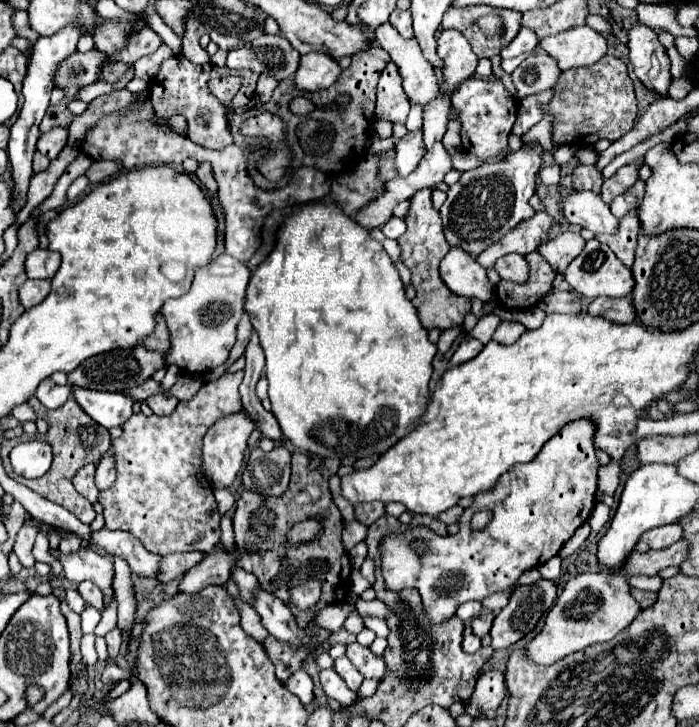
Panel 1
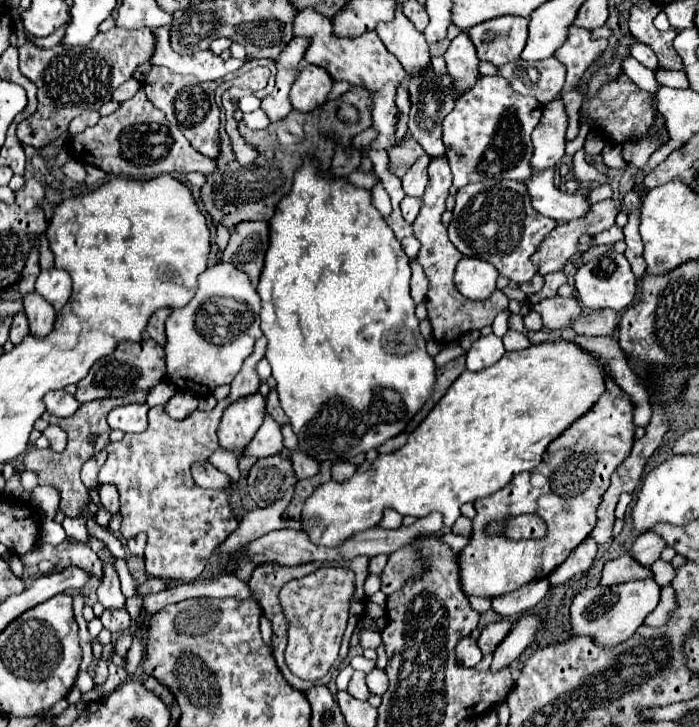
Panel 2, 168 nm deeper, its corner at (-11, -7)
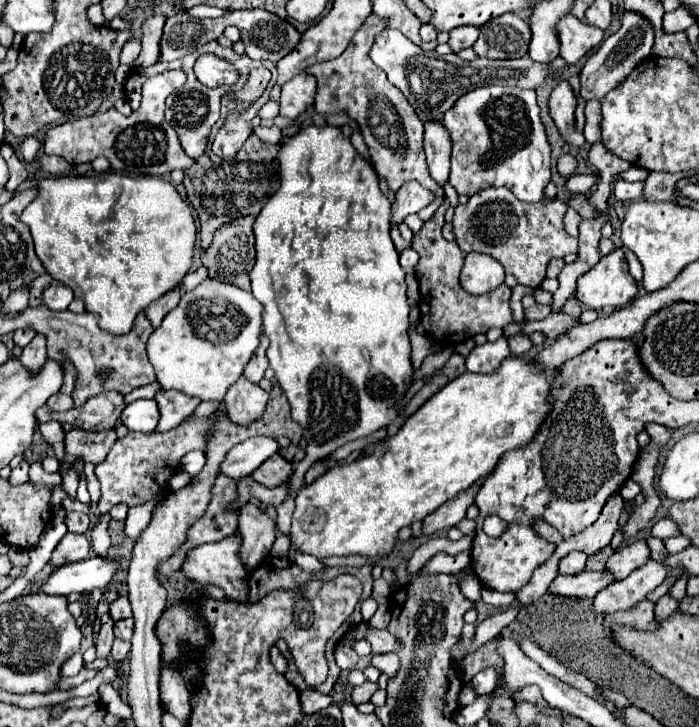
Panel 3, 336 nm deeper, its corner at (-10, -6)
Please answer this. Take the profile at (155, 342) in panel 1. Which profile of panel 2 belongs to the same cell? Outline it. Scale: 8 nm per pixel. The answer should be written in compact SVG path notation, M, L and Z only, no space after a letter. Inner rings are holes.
M163 307L163 309L155 311L155 313L151 315L149 323L147 323L147 329L145 329L147 335L149 335L151 339L155 339L159 345L165 343L165 319L167 319L169 313L171 313L171 307Z

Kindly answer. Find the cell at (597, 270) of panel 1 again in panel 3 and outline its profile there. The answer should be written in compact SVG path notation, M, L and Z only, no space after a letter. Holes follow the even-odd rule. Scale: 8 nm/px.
M612 250L608 256L602 256L596 266L592 266L588 272L584 272L578 278L578 286L576 286L576 298L592 310L600 310L604 306L614 306L614 308L626 306L636 298L636 292L638 292L638 284L628 272L628 262L622 250Z

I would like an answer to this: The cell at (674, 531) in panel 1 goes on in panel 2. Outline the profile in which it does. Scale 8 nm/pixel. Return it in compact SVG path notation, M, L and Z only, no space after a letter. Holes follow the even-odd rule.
M649 531L649 533L643 533L643 535L639 535L639 537L635 539L635 543L633 543L631 549L629 549L629 555L631 555L639 565L649 567L649 565L653 565L653 561L657 561L657 559L661 557L663 547L665 547L665 541L663 541L657 533Z

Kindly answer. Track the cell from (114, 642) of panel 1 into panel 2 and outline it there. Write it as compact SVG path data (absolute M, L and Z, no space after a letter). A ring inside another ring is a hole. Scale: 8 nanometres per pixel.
M129 631L121 633L121 635L117 637L117 641L115 641L115 653L117 653L119 657L123 657L123 655L129 651L129 647L131 647L131 641L133 641L133 635L131 635Z

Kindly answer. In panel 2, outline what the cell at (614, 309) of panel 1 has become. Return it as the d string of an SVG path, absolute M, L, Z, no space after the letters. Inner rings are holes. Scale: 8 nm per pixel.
M613 309L589 311L569 325L577 335L611 335L617 327L617 313Z

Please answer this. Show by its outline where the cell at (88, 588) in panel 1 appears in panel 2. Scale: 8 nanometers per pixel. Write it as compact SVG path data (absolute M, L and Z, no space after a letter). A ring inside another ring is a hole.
M115 609L115 611L103 611L101 615L101 623L105 629L109 629L111 633L121 633L131 625L131 617L125 609Z

